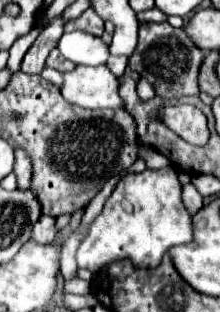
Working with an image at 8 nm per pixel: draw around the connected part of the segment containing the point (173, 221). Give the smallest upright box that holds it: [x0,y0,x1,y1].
[76,166,192,272]

